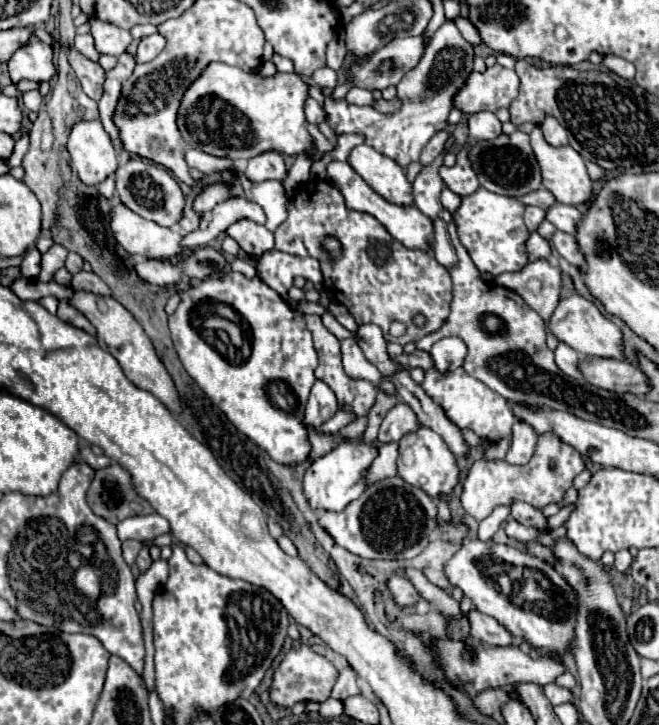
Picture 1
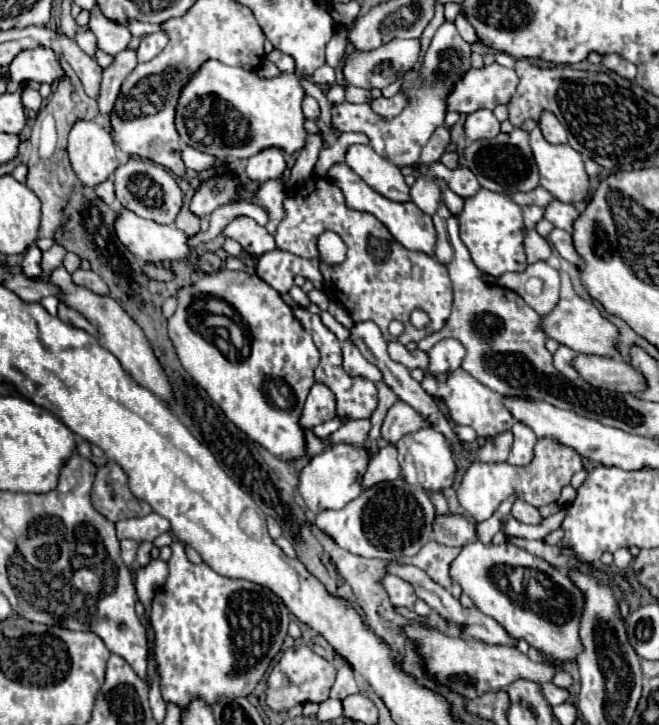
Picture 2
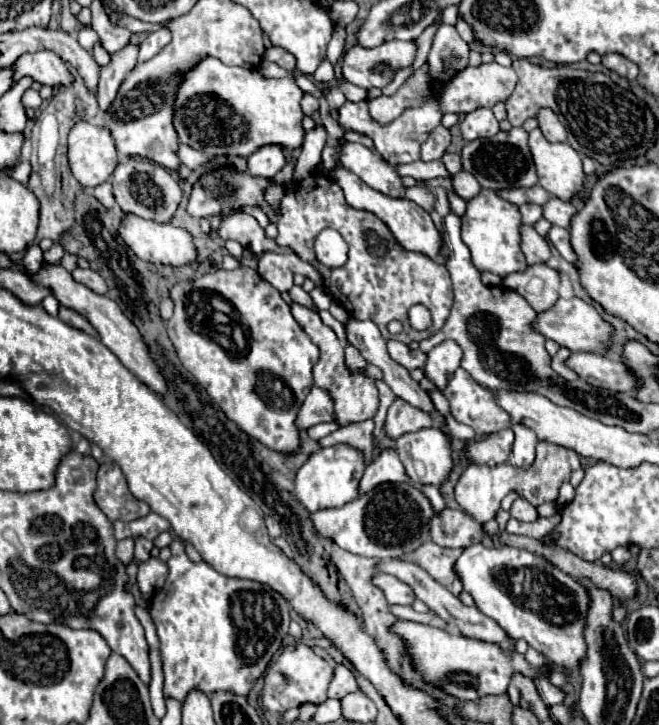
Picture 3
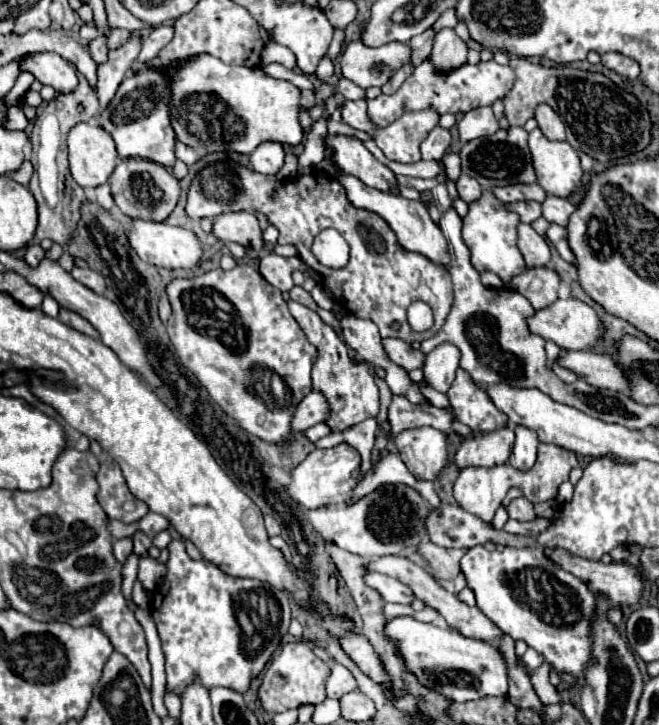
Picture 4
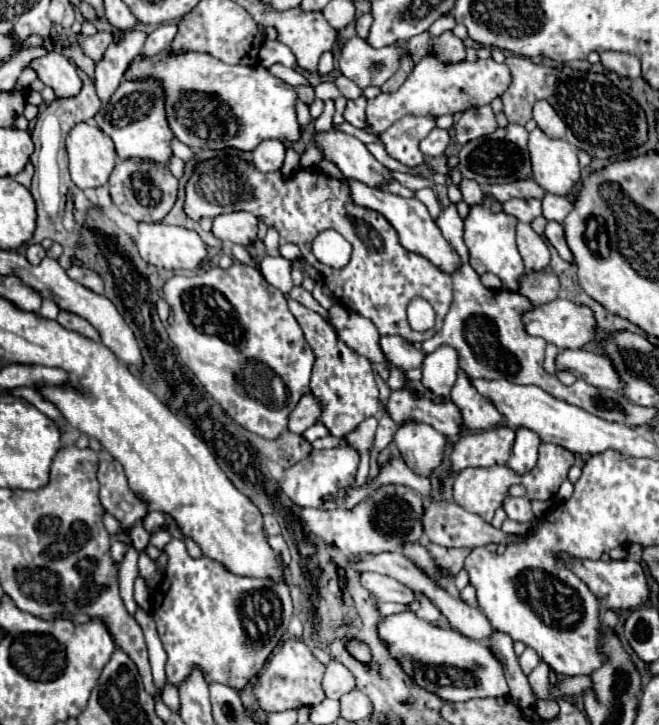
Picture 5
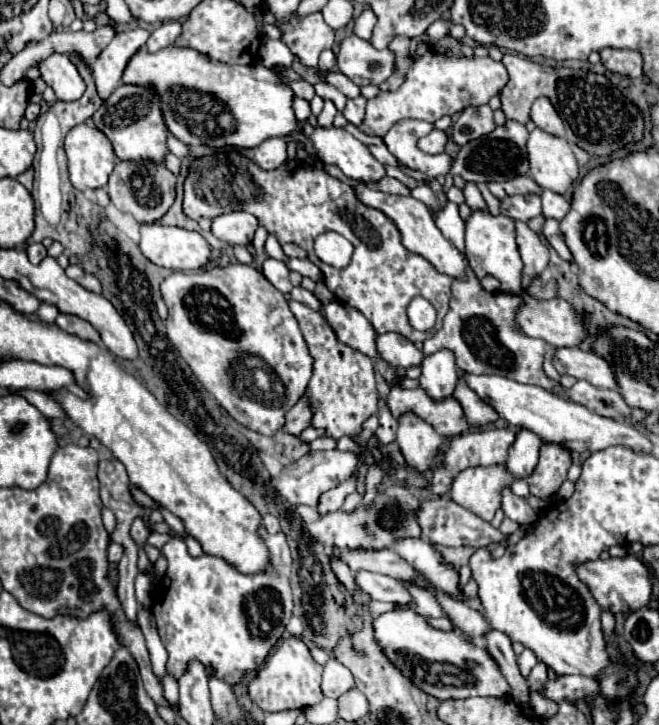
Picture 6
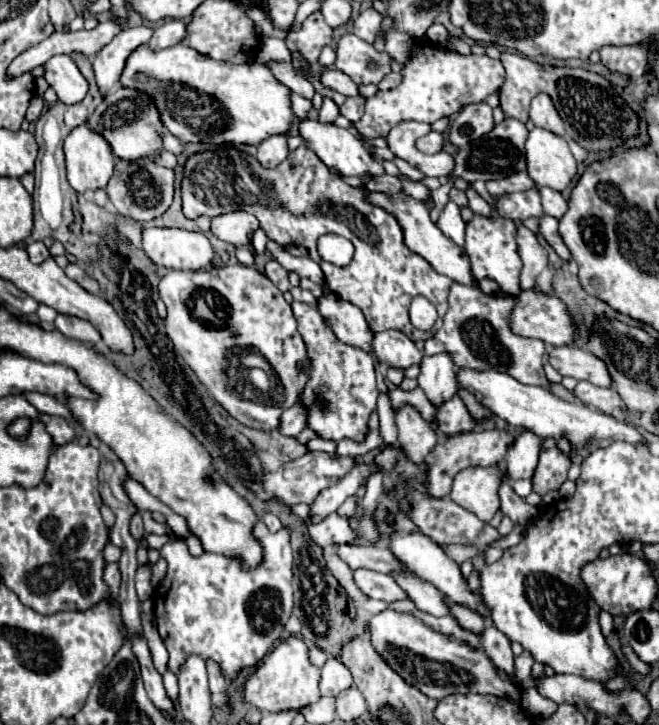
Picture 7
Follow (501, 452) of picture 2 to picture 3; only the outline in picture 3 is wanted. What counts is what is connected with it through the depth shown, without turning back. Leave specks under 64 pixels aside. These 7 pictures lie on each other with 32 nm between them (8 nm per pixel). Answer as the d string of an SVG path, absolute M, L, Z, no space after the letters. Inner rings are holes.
M502 430L502 432L486 436L486 440L482 440L482 442L468 444L464 458L474 464L488 464L488 466L502 464L508 460L512 442L514 442L514 432Z

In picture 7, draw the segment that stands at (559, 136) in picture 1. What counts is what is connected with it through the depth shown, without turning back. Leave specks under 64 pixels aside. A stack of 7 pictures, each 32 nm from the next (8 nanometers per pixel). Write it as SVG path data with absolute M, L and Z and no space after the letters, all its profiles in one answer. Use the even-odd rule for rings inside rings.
M538 94L534 100L532 100L532 106L530 106L530 120L534 122L534 126L538 128L546 128L558 136L564 136L564 122L562 118L558 116L550 96L546 94Z

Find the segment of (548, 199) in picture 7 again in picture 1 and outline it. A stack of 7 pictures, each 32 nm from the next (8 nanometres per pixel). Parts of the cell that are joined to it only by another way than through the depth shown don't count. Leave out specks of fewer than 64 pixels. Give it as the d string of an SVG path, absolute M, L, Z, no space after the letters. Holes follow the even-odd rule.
M558 202L546 212L546 220L550 220L558 230L562 230L566 234L576 234L576 228L582 220L582 214L576 206L568 206L568 204Z

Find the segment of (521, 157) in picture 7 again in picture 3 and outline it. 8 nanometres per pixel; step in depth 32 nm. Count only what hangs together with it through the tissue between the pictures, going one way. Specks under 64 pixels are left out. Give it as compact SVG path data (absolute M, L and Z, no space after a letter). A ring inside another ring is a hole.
M512 128L510 132L498 132L490 140L468 142L462 150L462 168L476 176L482 188L532 188L538 184L534 160L528 148L528 132L524 128Z

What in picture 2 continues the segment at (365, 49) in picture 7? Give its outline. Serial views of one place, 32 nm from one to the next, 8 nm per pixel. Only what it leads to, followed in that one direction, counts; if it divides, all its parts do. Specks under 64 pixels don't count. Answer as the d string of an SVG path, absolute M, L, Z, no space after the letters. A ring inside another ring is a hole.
M396 38L396 40L390 40L388 44L384 44L376 50L370 50L370 52L354 50L344 64L344 76L346 76L346 82L352 86L366 88L366 90L372 90L372 88L382 90L388 84L396 82L400 74L412 70L414 64L418 62L418 56L420 56L420 38L410 38L410 40Z

